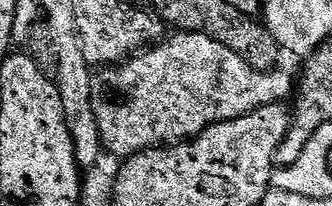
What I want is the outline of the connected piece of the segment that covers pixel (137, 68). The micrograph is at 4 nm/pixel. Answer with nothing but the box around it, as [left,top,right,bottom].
[92,31,292,158]

